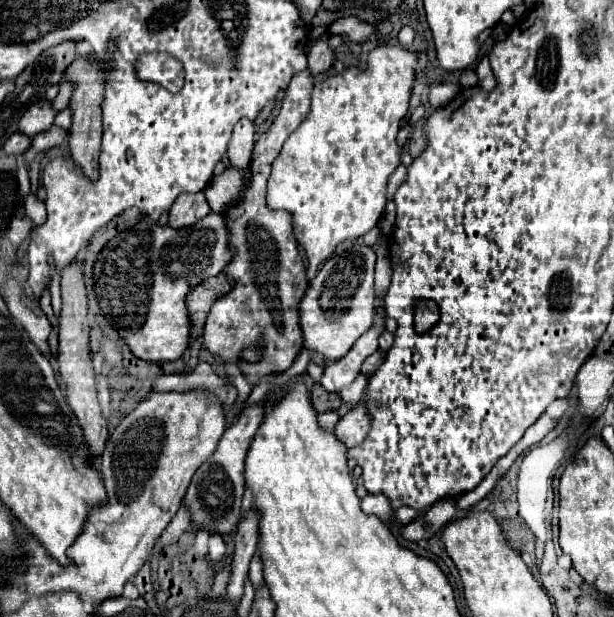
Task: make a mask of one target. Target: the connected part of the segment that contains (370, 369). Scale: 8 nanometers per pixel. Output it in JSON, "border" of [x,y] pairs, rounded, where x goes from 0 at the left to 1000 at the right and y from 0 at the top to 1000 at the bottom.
{"border":[[[612,569],[609,575],[603,575],[603,579],[590,588],[590,605],[593,605],[593,608],[606,608],[606,605],[622,592],[622,585],[625,585],[625,572],[622,572],[622,569]]]}

